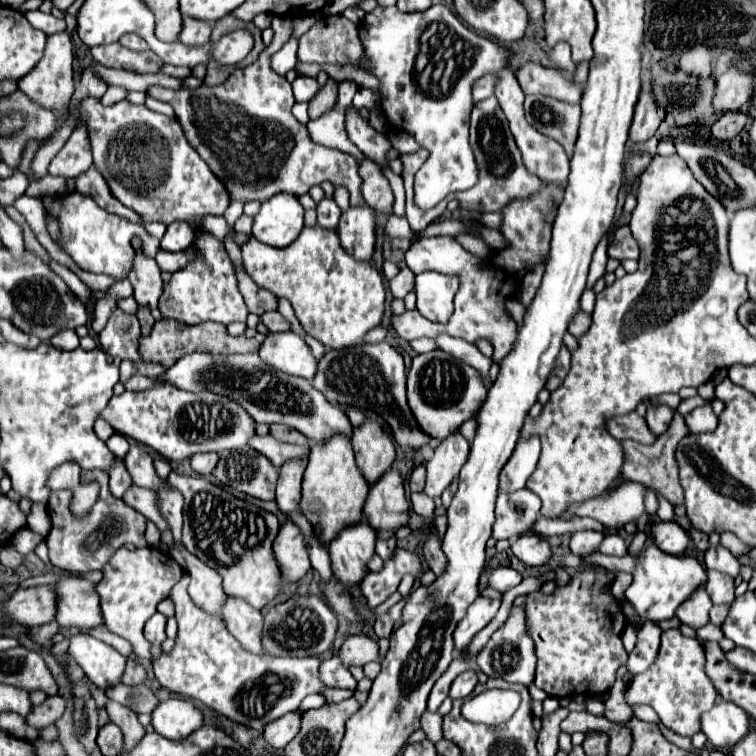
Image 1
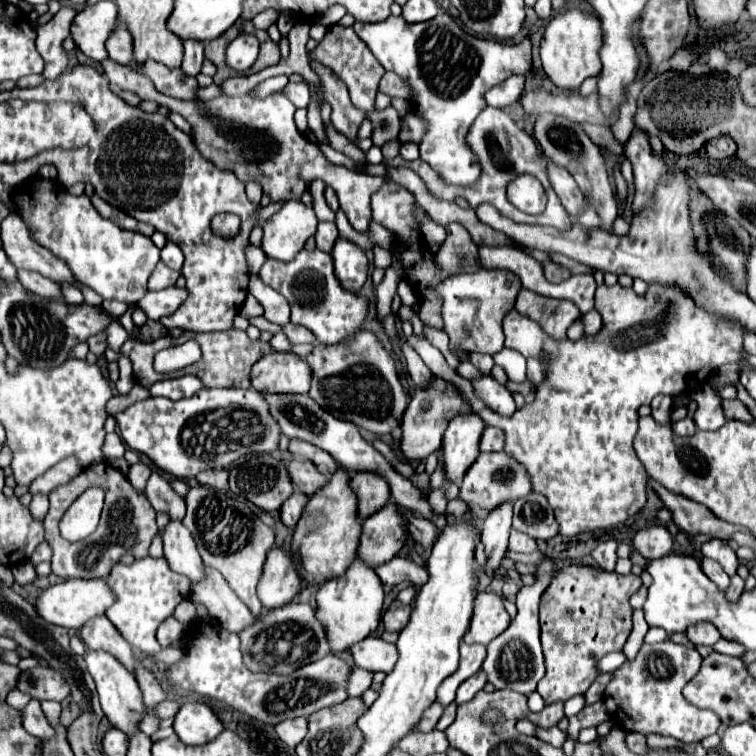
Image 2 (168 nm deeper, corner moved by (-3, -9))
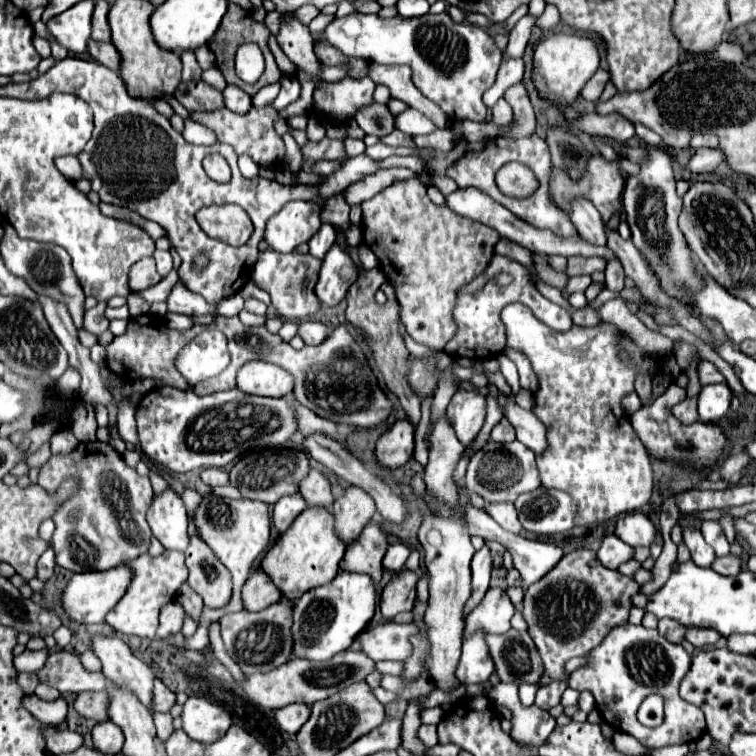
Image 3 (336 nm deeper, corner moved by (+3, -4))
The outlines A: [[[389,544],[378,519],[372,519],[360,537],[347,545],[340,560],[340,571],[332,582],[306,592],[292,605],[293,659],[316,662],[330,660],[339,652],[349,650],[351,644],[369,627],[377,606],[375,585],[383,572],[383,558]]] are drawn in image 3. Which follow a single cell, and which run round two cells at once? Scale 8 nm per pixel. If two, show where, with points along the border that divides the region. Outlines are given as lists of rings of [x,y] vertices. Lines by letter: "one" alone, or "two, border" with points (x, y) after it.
A: two, border (340, 571), (365, 573), (374, 585)

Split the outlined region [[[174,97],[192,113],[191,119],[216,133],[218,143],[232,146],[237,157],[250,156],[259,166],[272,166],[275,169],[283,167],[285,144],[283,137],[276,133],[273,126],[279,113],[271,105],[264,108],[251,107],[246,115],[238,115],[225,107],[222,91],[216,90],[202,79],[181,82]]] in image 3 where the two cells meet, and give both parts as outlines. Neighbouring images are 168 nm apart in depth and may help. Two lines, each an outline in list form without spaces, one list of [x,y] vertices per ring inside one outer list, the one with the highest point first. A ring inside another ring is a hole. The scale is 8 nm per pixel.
[[[199,79],[188,83],[181,82],[174,97],[184,108],[193,112],[215,112],[224,109],[225,100],[222,91]]]
[[[271,105],[264,106],[264,108],[251,107],[246,115],[238,115],[228,107],[224,107],[224,109],[215,112],[193,112],[191,119],[216,133],[218,143],[232,146],[237,157],[250,156],[259,166],[272,166],[275,169],[280,169],[283,167],[285,144],[283,137],[274,130],[273,124],[277,114],[279,113]]]

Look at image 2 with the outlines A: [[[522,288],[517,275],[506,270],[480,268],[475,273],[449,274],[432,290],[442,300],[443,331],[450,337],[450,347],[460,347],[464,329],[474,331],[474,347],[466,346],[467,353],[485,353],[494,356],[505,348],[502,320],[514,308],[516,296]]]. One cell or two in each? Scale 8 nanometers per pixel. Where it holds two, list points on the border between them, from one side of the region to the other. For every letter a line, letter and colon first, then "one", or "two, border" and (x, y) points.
A: one

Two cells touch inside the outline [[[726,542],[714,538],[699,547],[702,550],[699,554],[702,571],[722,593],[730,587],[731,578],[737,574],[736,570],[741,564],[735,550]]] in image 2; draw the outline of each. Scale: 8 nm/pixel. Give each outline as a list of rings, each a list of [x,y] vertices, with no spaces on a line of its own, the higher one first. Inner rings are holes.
[[[717,538],[705,542],[699,547],[699,550],[702,550],[699,555],[700,557],[706,557],[707,559],[717,561],[726,574],[732,578],[737,574],[736,570],[741,562],[739,562],[735,550],[726,542],[726,540]]]
[[[700,557],[701,568],[704,574],[708,576],[710,581],[713,581],[717,585],[720,592],[725,593],[730,587],[731,578],[726,574],[724,569],[712,559],[707,559],[706,557]]]

